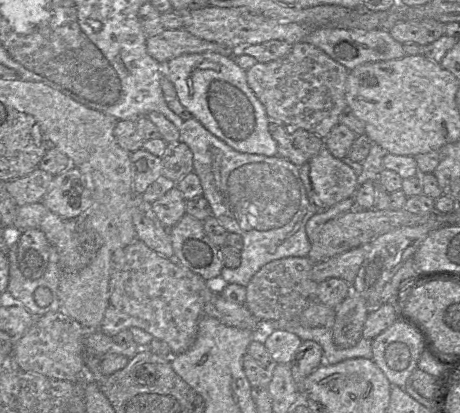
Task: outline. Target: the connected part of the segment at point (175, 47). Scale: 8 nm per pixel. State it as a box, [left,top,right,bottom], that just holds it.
[146,28,234,64]

